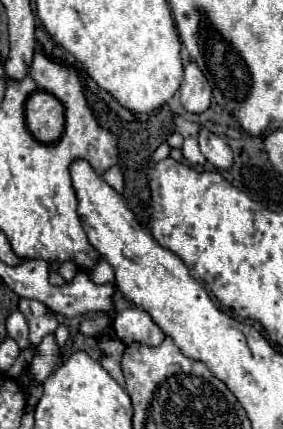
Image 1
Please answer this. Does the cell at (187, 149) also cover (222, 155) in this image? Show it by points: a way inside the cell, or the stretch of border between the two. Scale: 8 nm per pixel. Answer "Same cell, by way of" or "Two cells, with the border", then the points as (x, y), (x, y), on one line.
Two cells, with the border (197, 139), (199, 142), (199, 149), (202, 151), (202, 154), (206, 157), (207, 161)

